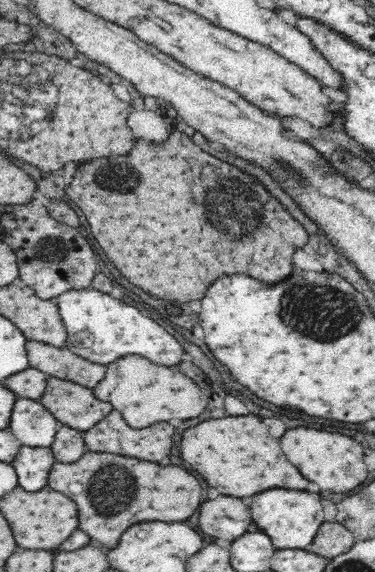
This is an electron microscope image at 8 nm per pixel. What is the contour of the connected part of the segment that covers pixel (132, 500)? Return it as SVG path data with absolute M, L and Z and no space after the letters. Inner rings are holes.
M88 452L84 458L72 464L56 462L50 470L48 484L58 492L68 494L78 504L80 530L108 549L115 547L120 534L136 522L182 522L190 518L198 510L202 498L200 482L184 468L162 468L154 462L144 462L138 458L122 458L116 454L96 452ZM110 466L114 466L114 472Z

